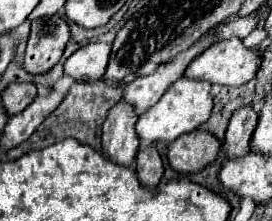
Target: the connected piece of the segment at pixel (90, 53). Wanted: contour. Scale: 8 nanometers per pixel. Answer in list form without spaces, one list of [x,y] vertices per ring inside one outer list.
[[[85,44],[69,56],[69,60],[65,62],[65,74],[73,76],[75,80],[99,80],[105,72],[109,54],[109,44]]]

